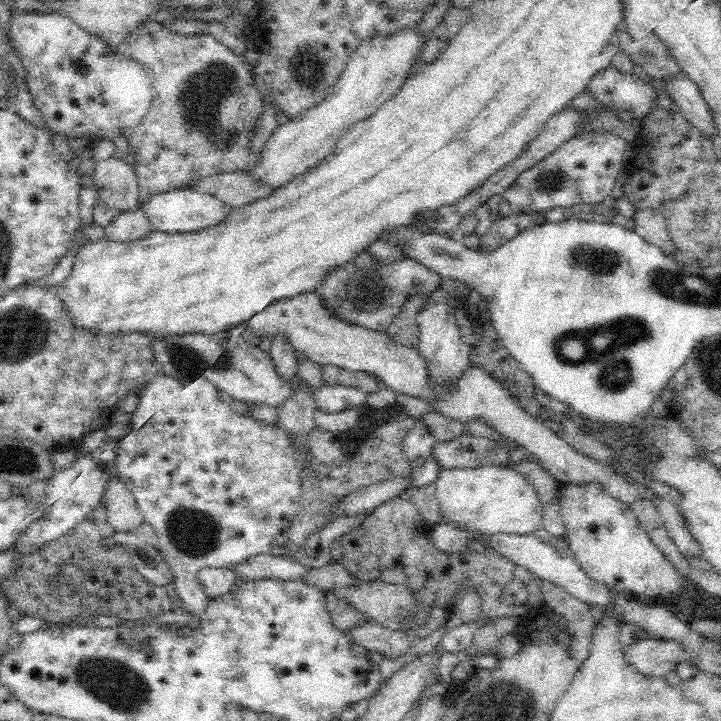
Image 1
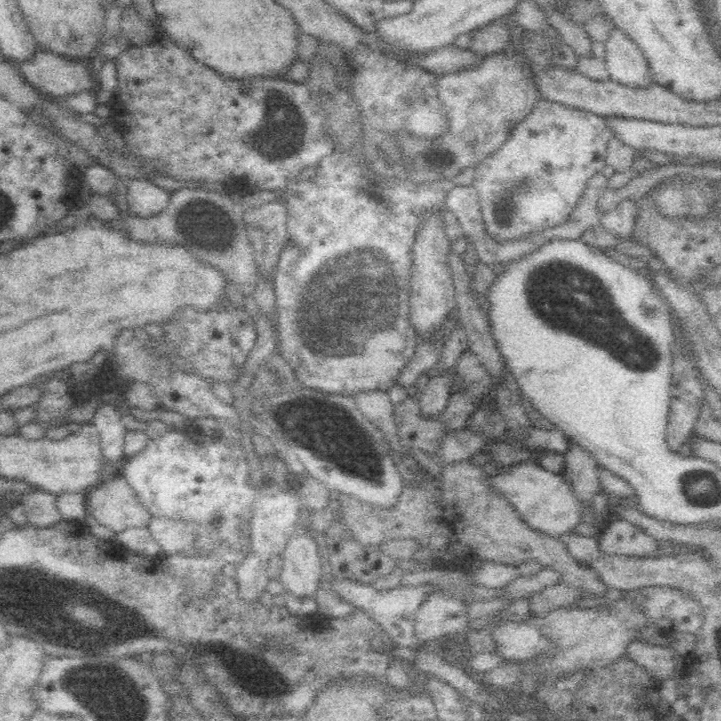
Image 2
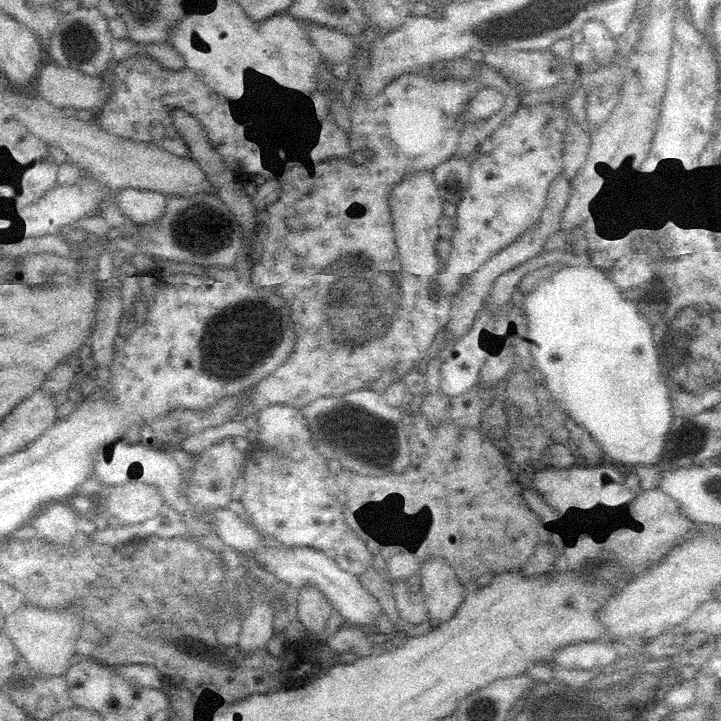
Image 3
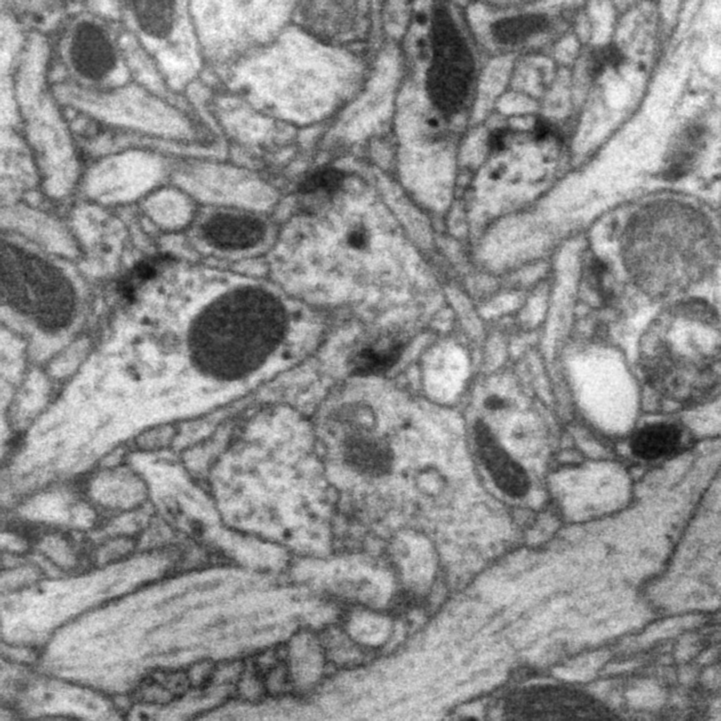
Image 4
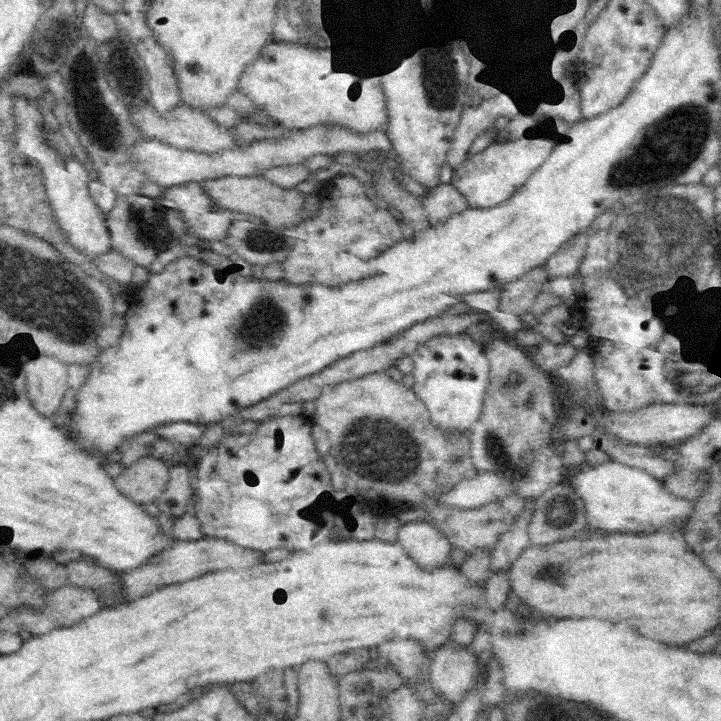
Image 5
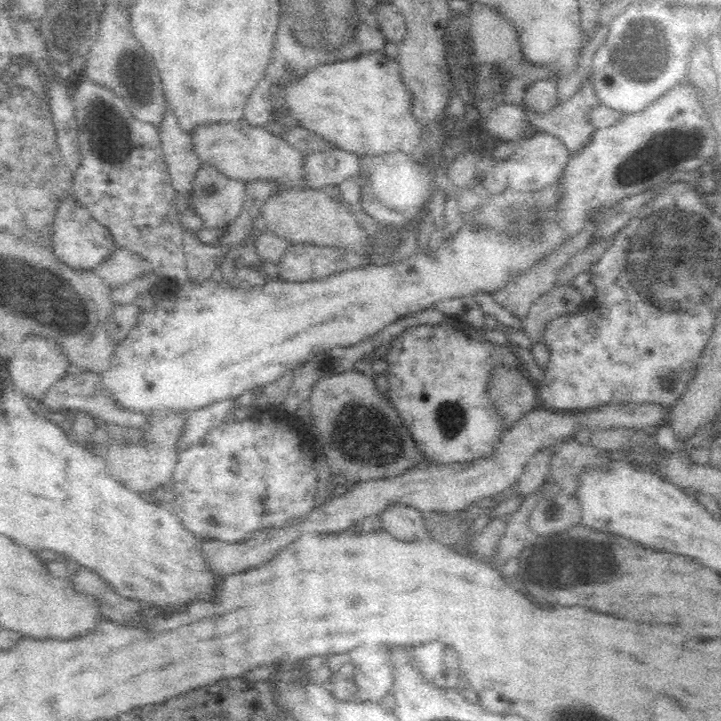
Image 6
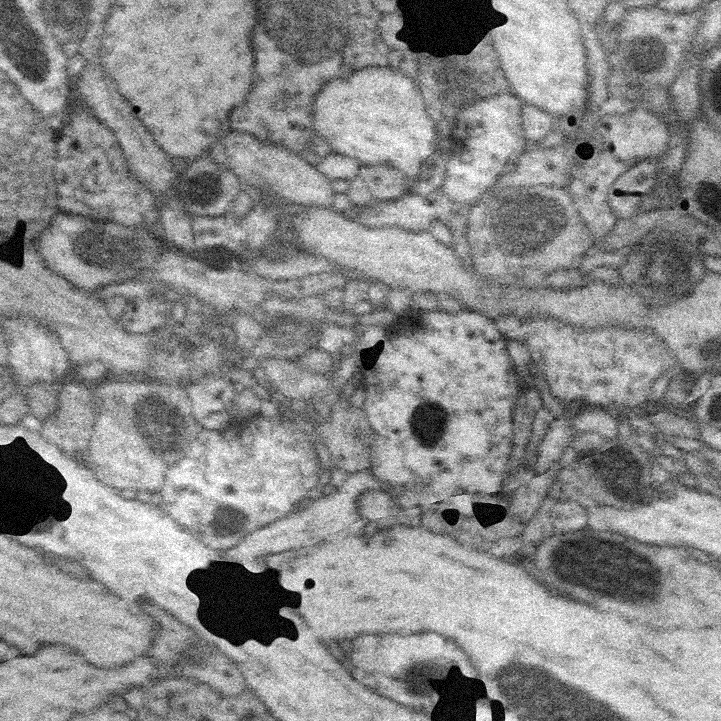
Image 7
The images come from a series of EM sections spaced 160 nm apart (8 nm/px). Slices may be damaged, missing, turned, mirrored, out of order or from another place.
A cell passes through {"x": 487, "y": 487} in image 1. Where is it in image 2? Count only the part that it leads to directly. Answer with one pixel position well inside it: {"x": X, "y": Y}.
{"x": 545, "y": 499}

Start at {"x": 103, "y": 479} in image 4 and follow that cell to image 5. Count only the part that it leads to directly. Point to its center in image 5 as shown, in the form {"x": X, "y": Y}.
{"x": 146, "y": 480}

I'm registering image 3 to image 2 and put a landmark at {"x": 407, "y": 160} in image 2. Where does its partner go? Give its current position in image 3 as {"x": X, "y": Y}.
{"x": 394, "y": 161}

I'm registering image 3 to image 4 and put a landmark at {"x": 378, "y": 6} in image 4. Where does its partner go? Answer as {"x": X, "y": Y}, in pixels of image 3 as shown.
{"x": 365, "y": 7}

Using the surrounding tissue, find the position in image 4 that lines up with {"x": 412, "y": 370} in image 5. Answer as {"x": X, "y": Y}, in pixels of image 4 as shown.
{"x": 401, "y": 366}

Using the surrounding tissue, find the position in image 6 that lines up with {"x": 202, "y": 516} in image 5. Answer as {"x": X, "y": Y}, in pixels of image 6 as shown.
{"x": 191, "y": 512}

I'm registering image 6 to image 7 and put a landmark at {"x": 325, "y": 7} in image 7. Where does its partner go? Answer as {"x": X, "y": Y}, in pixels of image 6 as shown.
{"x": 334, "y": 3}

